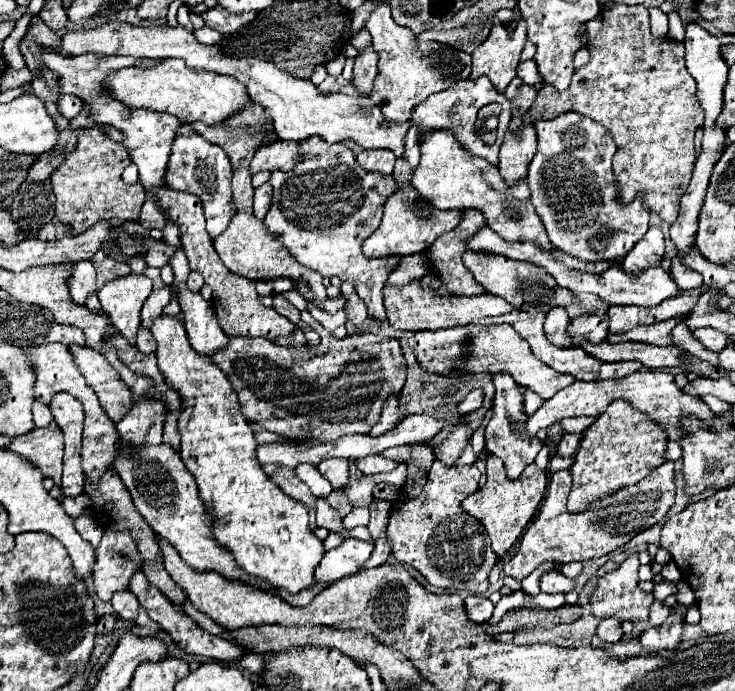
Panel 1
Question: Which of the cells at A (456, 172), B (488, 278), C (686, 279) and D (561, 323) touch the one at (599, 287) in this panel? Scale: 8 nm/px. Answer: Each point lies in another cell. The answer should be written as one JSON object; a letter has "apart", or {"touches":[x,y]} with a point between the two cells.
{"A":{"touches":[517,242]},"B":{"touches":[510,258]},"C":{"touches":[675,282]},"D":"apart"}

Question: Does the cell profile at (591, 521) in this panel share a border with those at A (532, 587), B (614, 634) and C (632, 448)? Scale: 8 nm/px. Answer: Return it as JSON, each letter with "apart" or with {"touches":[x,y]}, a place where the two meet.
{"A":{"touches":[536,568]},"B":"apart","C":{"touches":[606,494]}}

